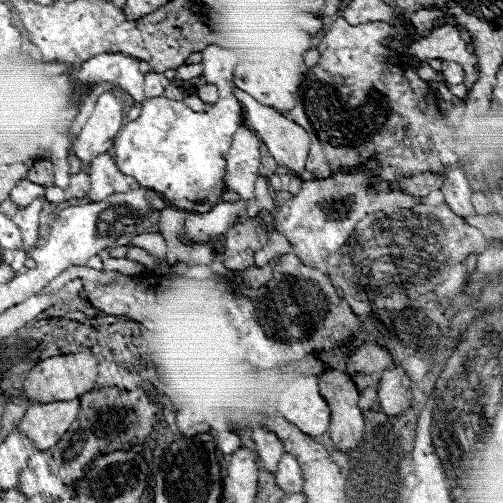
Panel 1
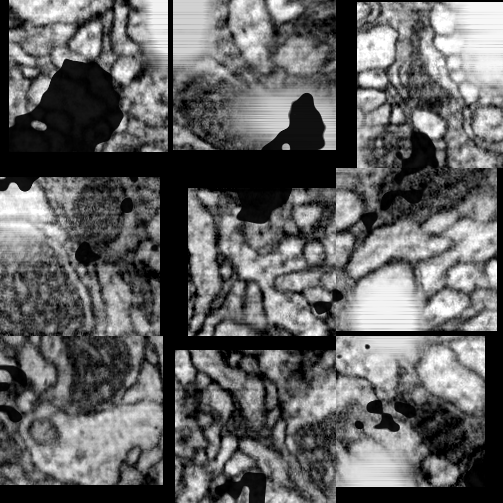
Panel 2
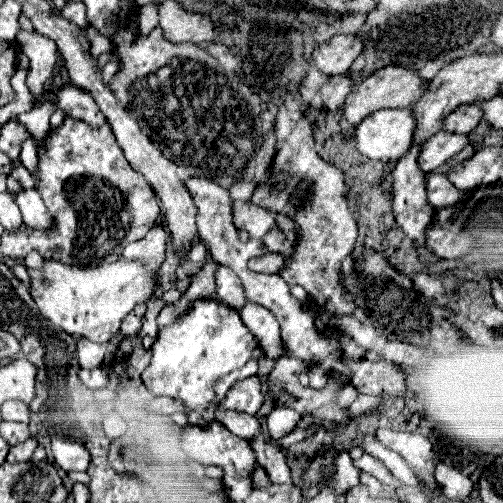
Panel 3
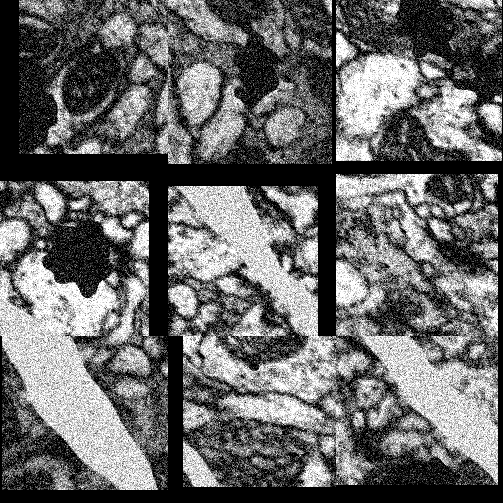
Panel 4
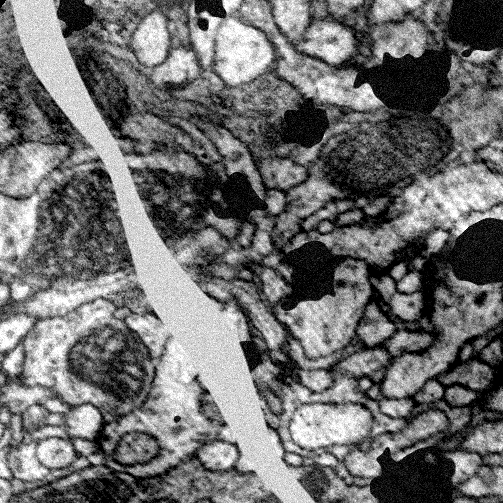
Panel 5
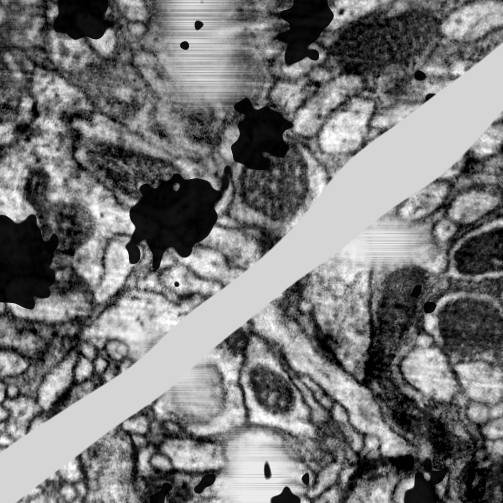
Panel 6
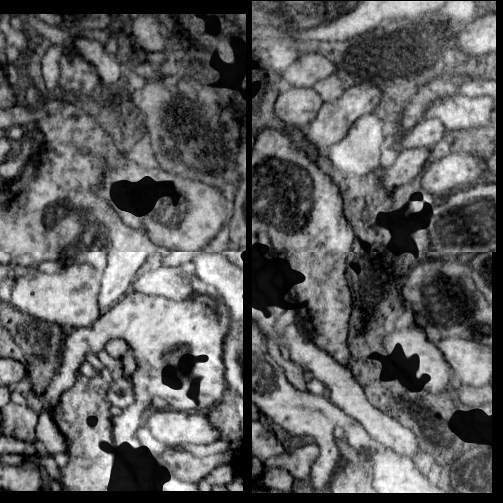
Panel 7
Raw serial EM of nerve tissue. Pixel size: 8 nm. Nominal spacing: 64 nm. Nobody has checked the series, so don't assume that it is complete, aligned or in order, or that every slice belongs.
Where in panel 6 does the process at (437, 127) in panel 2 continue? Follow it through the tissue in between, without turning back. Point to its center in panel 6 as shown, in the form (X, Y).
(70, 470)

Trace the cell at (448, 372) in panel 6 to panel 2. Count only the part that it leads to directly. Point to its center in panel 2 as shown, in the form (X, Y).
(440, 373)

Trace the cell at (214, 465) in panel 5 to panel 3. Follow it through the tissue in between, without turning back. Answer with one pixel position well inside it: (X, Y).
(91, 356)

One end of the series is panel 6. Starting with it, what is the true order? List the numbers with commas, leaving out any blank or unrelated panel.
6, 7, 1, 4, 3, 2, 5

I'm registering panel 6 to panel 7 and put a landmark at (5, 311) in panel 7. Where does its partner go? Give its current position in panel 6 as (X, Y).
(3, 310)

